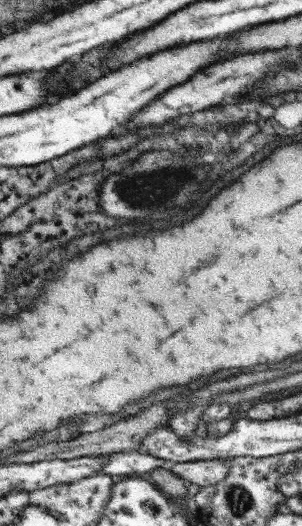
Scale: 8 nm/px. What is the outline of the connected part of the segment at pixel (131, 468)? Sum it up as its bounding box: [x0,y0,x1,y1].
[98,449,167,477]

